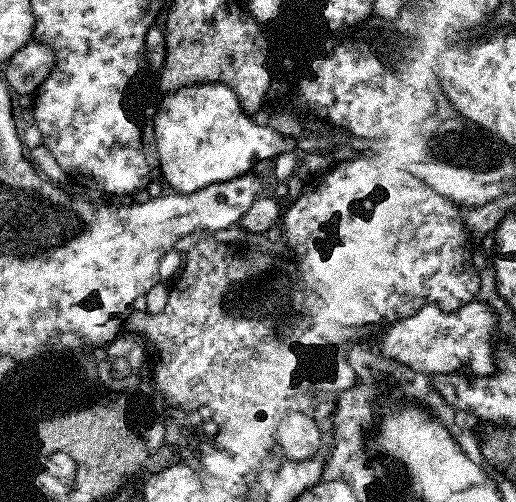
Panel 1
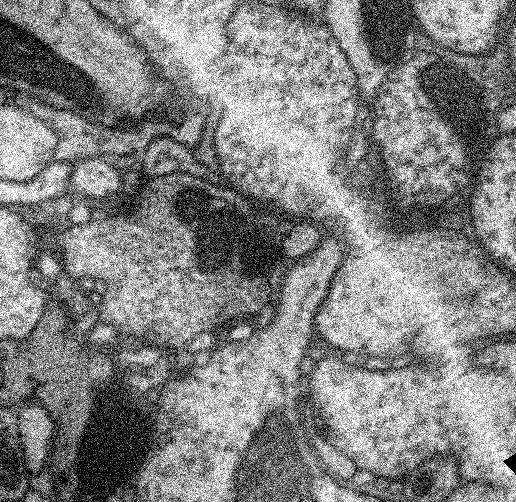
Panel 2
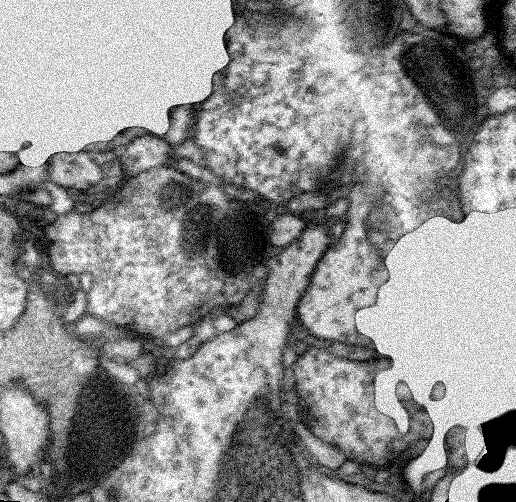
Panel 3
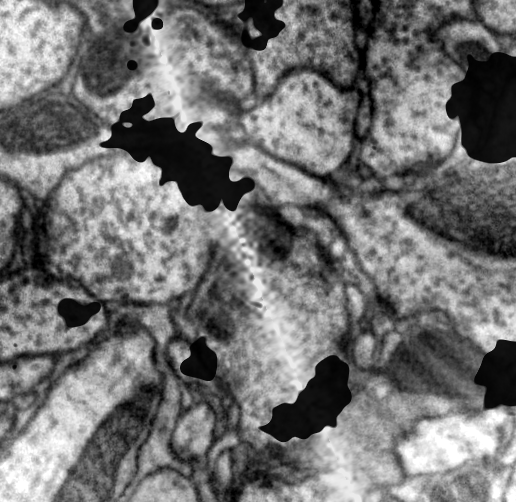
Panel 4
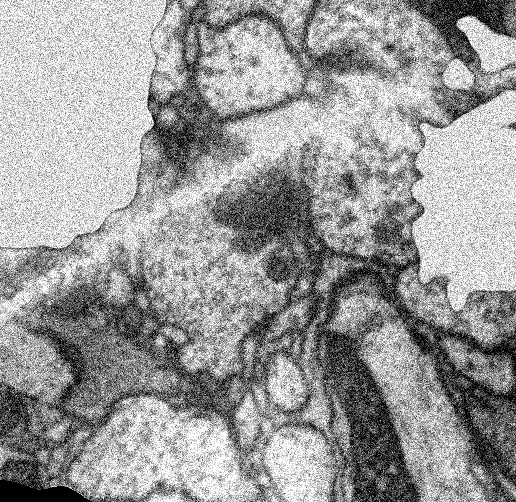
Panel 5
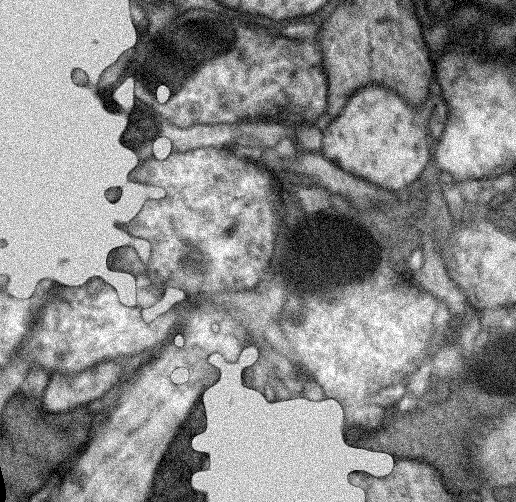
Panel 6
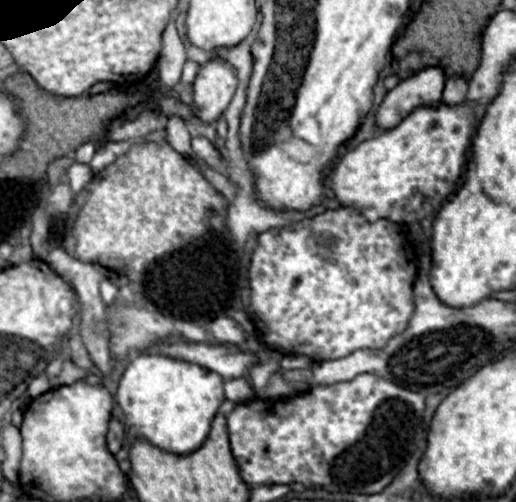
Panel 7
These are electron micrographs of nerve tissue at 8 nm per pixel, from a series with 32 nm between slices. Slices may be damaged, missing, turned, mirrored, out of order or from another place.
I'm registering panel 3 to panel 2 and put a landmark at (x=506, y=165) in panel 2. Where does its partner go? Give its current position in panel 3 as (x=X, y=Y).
(x=492, y=146)

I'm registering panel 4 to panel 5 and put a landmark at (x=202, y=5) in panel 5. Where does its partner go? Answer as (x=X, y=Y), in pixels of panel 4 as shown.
(x=360, y=73)

